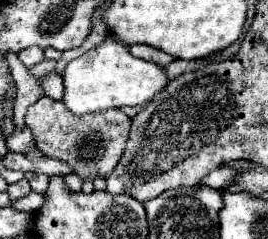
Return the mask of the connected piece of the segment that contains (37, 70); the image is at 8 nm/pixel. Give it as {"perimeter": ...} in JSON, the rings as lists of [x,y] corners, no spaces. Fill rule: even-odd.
{"perimeter":[[[43,60],[39,64],[32,66],[29,68],[29,71],[35,77],[41,77],[43,75],[47,75],[50,72],[55,70],[56,61],[53,60]]]}

